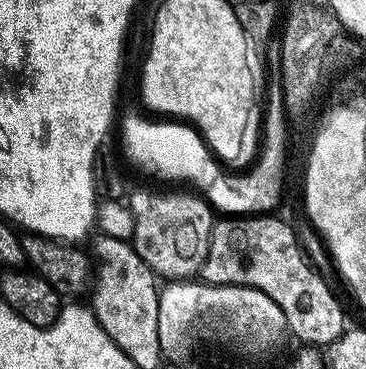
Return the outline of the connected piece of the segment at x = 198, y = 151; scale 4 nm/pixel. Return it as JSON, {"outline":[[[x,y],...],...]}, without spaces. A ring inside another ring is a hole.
{"outline":[[[129,115],[123,121],[123,143],[125,145],[125,149],[127,151],[128,157],[145,173],[149,175],[153,175],[155,177],[161,177],[163,179],[173,179],[175,181],[187,181],[189,183],[193,183],[194,188],[200,189],[208,189],[211,184],[215,181],[217,176],[219,175],[219,163],[215,157],[212,155],[212,150],[209,148],[207,144],[205,144],[204,138],[196,129],[194,129],[191,125],[187,123],[182,123],[179,121],[166,121],[167,123],[157,123],[155,121],[149,121],[143,117],[139,117],[137,115]]]}

